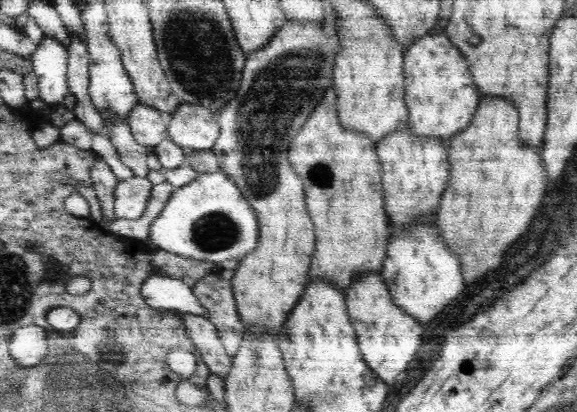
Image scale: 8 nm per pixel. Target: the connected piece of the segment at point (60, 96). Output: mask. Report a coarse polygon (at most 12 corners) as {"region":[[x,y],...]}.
{"region":[[45,36],[30,57],[39,98],[63,103],[68,49]]}

